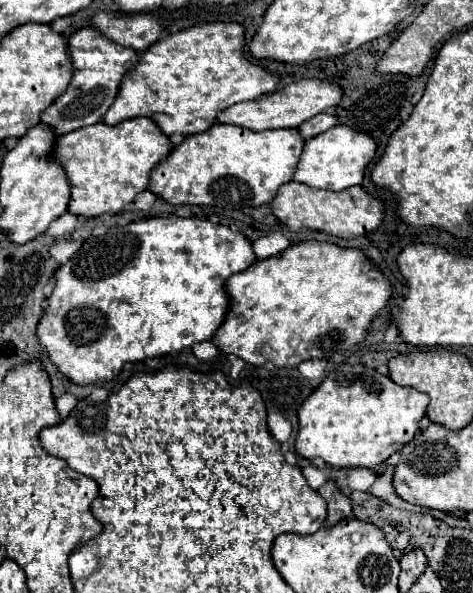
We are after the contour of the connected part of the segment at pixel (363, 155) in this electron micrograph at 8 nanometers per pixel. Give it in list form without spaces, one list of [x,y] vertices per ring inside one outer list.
[[[336,125],[330,131],[324,131],[308,139],[304,155],[300,157],[300,163],[298,163],[298,171],[294,175],[294,181],[306,183],[316,189],[344,191],[352,185],[362,183],[364,167],[374,159],[374,155],[376,155],[376,143],[370,135],[346,125]]]

